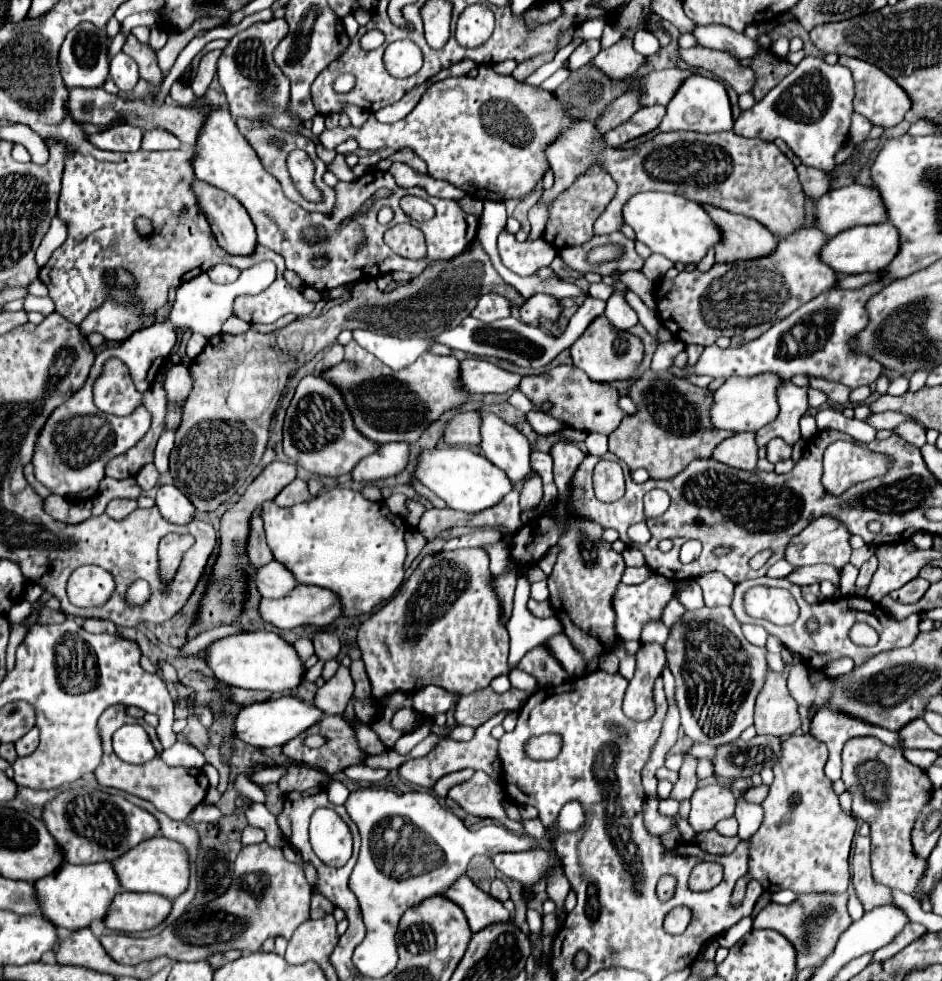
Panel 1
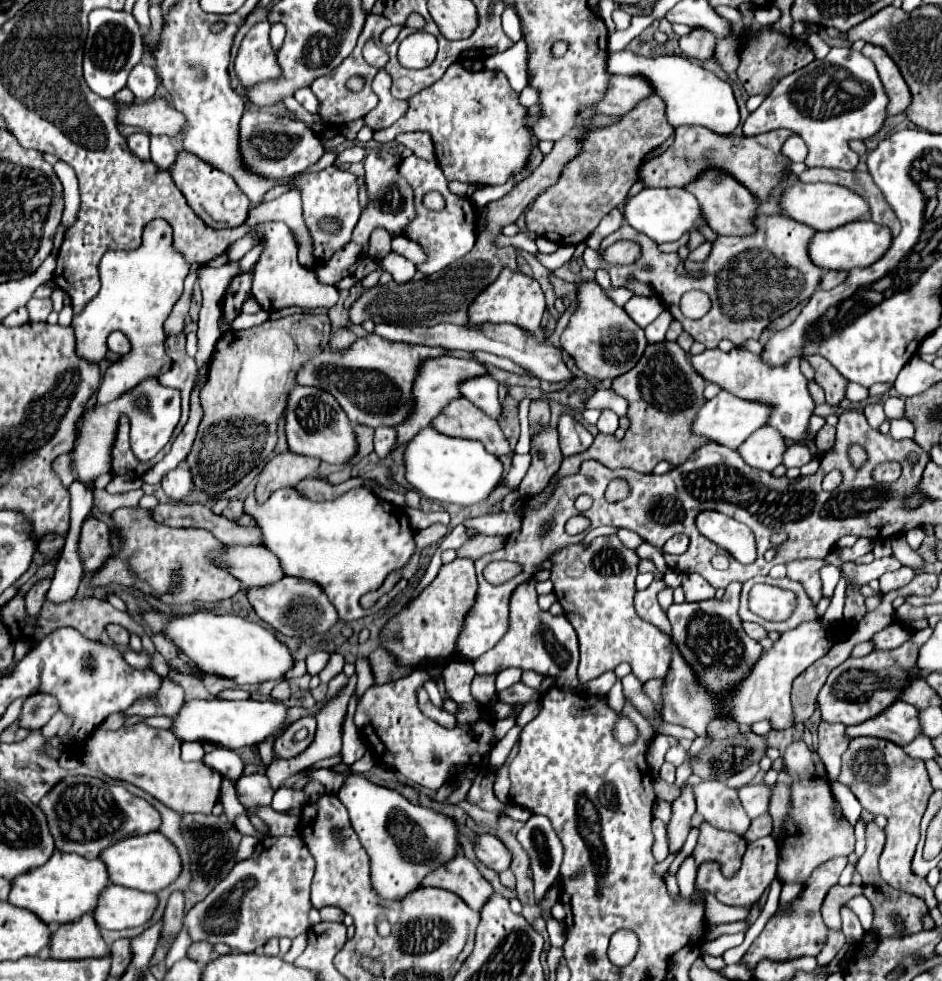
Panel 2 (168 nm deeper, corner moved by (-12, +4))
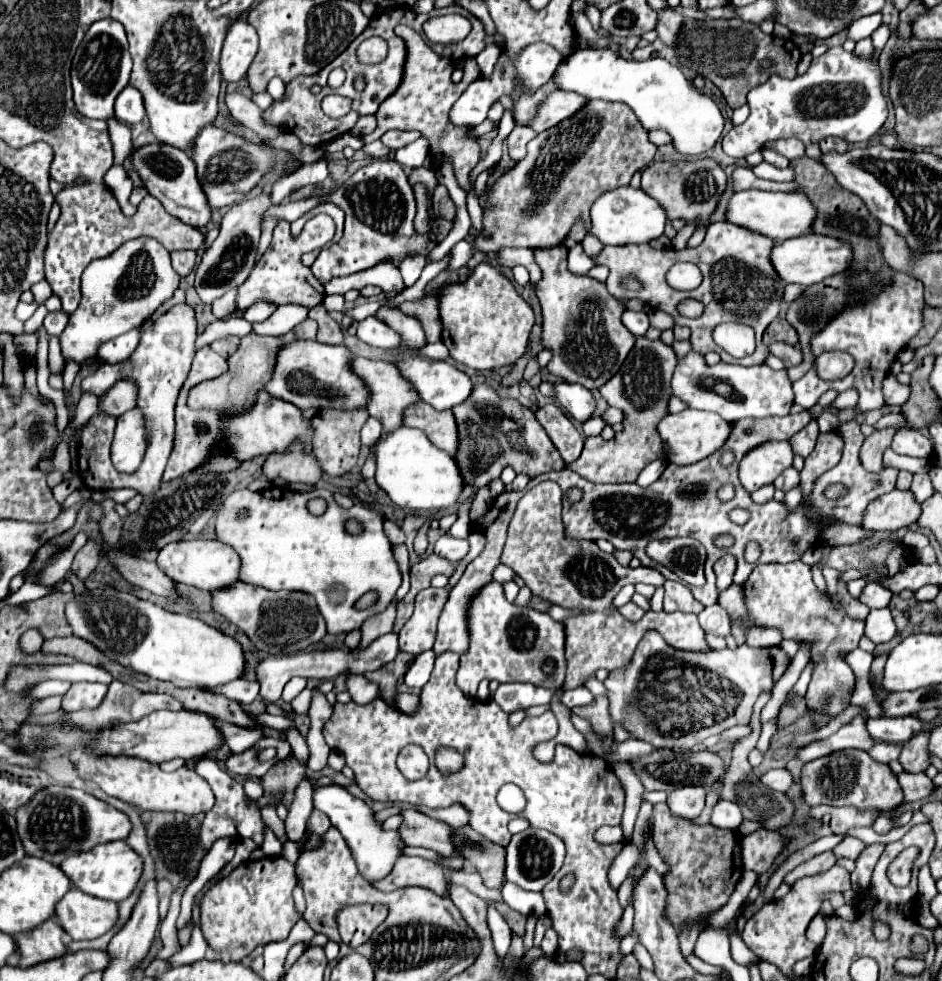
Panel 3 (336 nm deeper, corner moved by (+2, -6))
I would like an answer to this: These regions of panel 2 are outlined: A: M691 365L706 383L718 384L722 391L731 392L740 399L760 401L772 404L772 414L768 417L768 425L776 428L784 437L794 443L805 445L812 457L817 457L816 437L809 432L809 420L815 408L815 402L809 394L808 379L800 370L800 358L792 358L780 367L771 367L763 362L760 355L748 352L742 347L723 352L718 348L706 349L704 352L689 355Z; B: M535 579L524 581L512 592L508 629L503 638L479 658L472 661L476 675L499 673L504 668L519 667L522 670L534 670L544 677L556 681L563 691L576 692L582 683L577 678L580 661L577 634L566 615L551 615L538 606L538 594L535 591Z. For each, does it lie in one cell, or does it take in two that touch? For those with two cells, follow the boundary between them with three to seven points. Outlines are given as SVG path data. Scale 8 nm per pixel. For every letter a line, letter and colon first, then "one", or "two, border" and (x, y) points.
A: one
B: one

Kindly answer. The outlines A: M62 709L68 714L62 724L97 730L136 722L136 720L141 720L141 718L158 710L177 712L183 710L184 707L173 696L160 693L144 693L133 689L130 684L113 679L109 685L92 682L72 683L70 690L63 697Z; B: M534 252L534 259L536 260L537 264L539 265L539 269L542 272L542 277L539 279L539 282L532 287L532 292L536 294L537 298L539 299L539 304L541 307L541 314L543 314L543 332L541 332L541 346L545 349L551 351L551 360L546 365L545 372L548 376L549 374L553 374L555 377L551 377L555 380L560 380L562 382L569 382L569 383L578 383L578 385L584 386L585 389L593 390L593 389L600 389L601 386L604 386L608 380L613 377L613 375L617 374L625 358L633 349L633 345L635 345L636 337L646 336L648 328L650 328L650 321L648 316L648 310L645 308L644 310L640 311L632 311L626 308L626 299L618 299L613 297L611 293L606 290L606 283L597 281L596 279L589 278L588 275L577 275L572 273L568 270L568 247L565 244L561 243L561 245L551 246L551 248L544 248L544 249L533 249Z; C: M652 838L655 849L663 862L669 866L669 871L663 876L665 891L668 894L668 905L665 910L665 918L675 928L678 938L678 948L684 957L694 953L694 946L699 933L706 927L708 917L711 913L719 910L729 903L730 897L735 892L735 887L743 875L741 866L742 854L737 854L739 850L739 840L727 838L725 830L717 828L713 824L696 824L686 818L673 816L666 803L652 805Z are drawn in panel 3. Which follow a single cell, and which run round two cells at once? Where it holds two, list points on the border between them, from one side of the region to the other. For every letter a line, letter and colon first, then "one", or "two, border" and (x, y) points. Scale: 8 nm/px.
A: two, border (108, 685), (104, 697), (98, 705), (67, 713)
B: two, border (627, 309), (621, 315), (622, 324), (635, 337)
C: one

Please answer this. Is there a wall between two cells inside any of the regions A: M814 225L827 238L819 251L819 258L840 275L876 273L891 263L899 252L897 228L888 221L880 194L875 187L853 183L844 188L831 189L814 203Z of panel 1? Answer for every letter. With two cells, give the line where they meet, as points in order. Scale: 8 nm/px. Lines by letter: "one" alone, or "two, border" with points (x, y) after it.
A: two, border (887, 221), (854, 225), (843, 229), (827, 239)

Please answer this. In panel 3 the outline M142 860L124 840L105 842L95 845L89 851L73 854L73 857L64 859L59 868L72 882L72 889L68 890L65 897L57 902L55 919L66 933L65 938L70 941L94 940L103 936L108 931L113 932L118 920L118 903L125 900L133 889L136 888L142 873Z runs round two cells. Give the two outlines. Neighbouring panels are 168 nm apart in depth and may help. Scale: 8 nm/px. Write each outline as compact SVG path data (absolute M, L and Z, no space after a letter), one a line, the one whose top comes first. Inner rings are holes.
M124 840L95 845L89 851L64 859L59 868L75 887L85 894L119 903L136 888L142 873L142 860Z
M72 887L65 894L65 897L57 902L55 919L59 921L59 925L66 933L65 938L70 941L94 940L108 931L113 932L114 925L116 925L118 920L118 903L90 896Z

